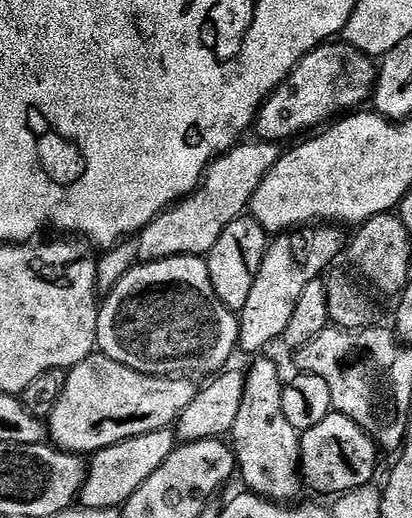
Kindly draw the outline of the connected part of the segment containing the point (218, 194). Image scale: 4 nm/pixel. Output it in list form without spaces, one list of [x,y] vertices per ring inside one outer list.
[[[241,142],[213,160],[195,192],[160,212],[138,233],[134,241],[140,256],[139,263],[149,264],[175,256],[207,257],[208,252],[214,250],[214,242],[222,238],[222,230],[249,211],[253,194],[268,171],[280,161],[282,148],[279,143],[255,143]]]

